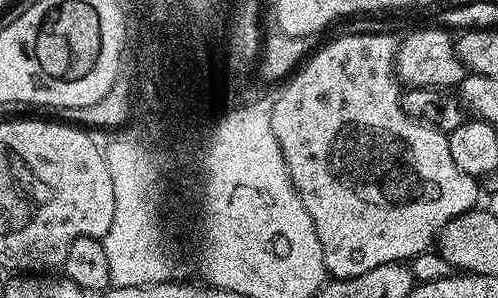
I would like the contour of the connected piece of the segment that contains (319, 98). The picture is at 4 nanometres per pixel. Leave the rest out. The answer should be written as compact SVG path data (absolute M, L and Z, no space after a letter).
M389 31L343 35L339 40L324 45L318 53L314 52L281 85L282 93L278 97L276 95L273 97L272 107L269 109L272 134L276 136L276 142L284 154L290 181L293 182L299 198L304 202L304 210L308 210L308 214L312 218L312 226L316 226L316 238L320 238L320 246L324 250L326 271L336 280L347 280L356 278L360 274L368 274L368 270L376 270L376 266L409 262L415 256L427 251L437 241L439 232L446 227L448 222L452 222L452 218L471 211L477 205L474 203L478 200L479 184L475 177L469 176L468 173L462 173L452 162L447 133L441 132L432 124L414 120L403 110L402 96L404 92L400 87L398 77L394 75L394 59L398 53L399 37L392 36L393 34Z

